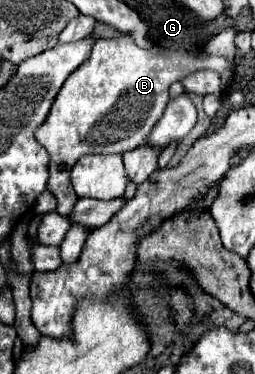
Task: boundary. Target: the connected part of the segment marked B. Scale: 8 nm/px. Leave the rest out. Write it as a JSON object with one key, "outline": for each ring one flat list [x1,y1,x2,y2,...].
{"outline":[[132,37,98,39,92,47,90,59,66,79,46,121,36,129,36,141,50,155,50,177,46,189,58,201,56,211,68,217,78,199,76,193,72,193,70,169,82,155,110,155,140,147,166,109,170,83,200,69,224,73,230,66,228,59,208,56,204,52,162,49,157,45,142,49,134,45]]}

